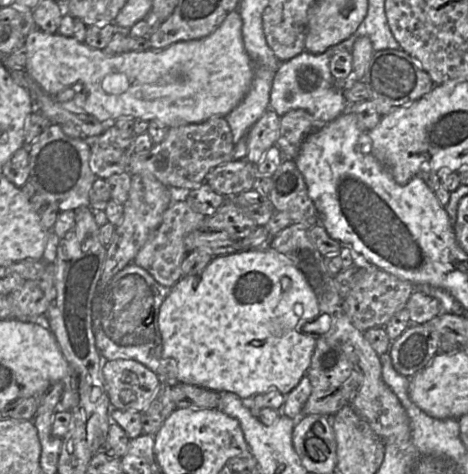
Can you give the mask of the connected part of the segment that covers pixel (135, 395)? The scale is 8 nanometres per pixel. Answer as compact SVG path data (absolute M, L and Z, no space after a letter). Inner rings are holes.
M133 359L108 360L102 366L103 384L113 407L142 412L157 395L161 379Z

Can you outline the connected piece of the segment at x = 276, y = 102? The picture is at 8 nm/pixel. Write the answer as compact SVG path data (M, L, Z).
M355 33L321 54L311 54L304 50L292 59L281 62L273 80L269 108L280 117L290 110L303 109L317 122L331 122L347 111L350 104L343 95L342 83L337 83L339 86L335 84L330 72L330 59L337 52L351 52L357 37L358 33Z

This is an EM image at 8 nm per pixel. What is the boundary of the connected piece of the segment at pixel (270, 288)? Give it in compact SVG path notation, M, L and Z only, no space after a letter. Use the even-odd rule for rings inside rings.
M268 246L265 248L260 248L260 249L251 249L251 250L241 250L233 254L228 254L228 255L222 255L222 256L215 256L212 261L206 266L206 268L199 274L196 275L190 275L190 276L185 276L182 277L171 289L169 295L166 297L166 299L163 301L163 303L160 306L160 311L159 311L159 330L161 333L161 338L162 338L162 357L164 358L165 361L167 361L167 372L168 372L168 380L162 380L162 382L170 382L170 383L185 383L185 384L192 384L200 387L204 387L207 389L210 389L215 392L232 392L237 394L240 398L245 399L245 398L253 398L255 395L258 394L264 394L269 391L279 391L283 395L288 395L290 392L292 392L300 383L301 379L307 374L308 369L310 368L311 365L311 359L312 355L314 353L315 347L316 347L316 340L313 334L309 334L304 332L304 326L306 324L313 324L313 327L311 328L312 330L316 328L316 326L319 323L319 320L321 317L325 316L327 314L320 314L319 315L319 306L318 306L318 301L317 297L309 285L305 275L299 270L293 263L291 263L288 259L286 259L282 254L277 252L276 250L269 248Z

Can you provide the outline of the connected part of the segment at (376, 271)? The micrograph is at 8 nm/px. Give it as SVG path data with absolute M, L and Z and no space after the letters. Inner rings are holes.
M352 249L351 254L358 271L353 279L353 287L344 299L343 309L353 326L363 333L374 327L384 327L397 312L406 307L414 292L414 285L367 262Z

